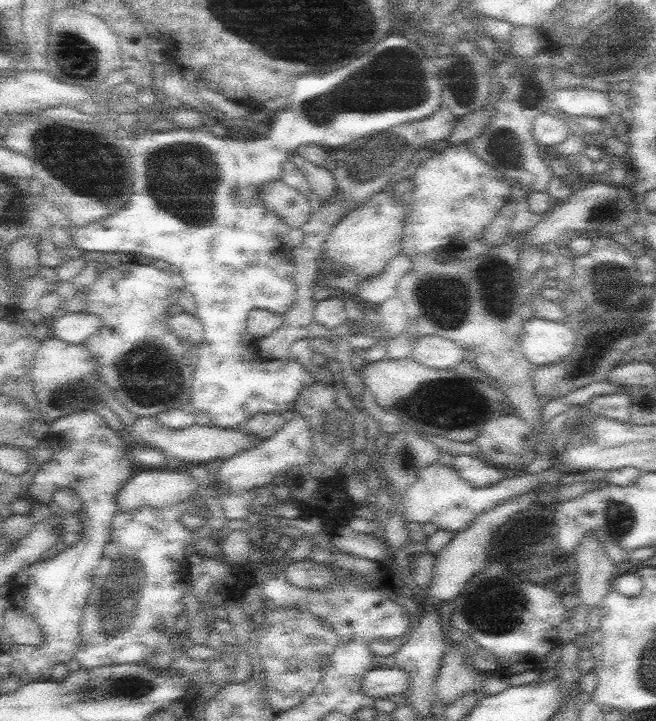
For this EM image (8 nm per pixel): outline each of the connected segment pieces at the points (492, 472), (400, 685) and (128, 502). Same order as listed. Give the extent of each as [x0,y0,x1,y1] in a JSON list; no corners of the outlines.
[[451,454,505,488],[361,666,411,700],[115,470,197,512]]

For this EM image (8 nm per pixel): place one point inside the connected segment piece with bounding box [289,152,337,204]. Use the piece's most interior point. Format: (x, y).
(322, 181)

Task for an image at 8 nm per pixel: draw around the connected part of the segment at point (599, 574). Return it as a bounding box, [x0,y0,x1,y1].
[575,538,619,610]

